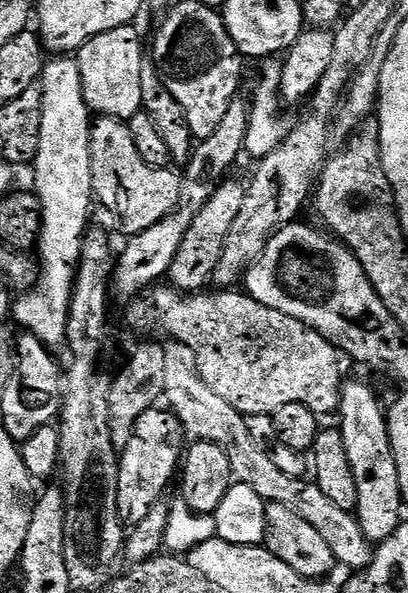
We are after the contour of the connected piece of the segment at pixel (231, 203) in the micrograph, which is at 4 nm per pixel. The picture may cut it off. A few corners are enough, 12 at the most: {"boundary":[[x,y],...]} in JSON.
{"boundary":[[225,181],[191,221],[167,279],[201,293],[243,209],[246,184]]}

